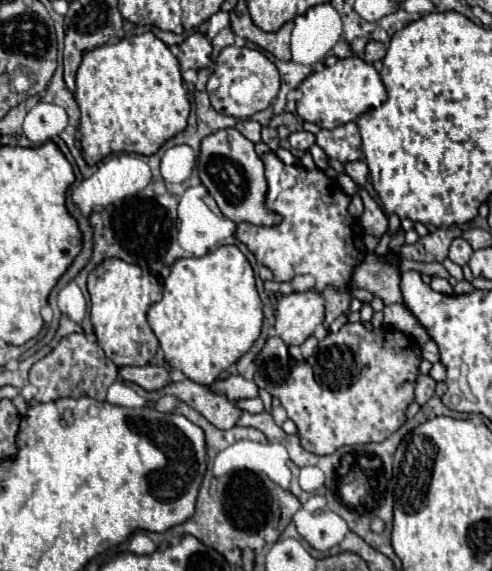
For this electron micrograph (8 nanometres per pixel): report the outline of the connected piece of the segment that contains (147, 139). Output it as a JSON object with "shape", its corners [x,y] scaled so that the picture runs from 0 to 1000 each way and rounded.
{"shape":[[[307,56],[173,91],[152,147],[152,175],[165,193],[169,280],[181,291],[205,284],[222,266],[307,273],[380,224],[388,186],[364,109]]]}

